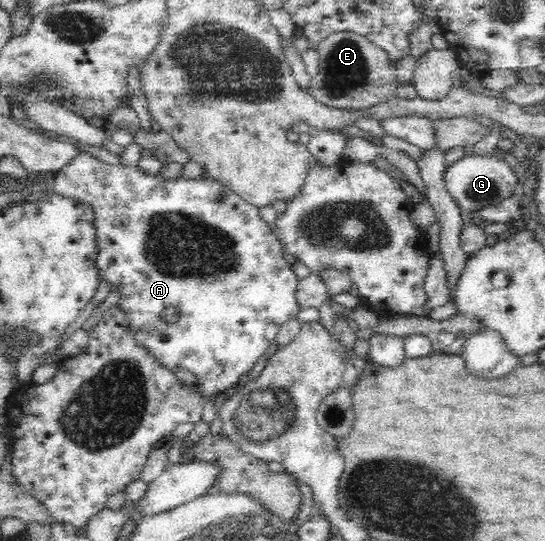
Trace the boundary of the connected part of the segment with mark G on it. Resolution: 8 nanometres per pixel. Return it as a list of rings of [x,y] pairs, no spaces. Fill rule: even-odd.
[[[473,153],[471,156],[464,156],[447,166],[446,175],[444,175],[448,190],[452,198],[460,208],[476,212],[484,210],[486,207],[498,205],[500,201],[510,197],[515,188],[519,188],[520,177],[516,175],[514,167],[502,159],[495,156],[480,156]]]

